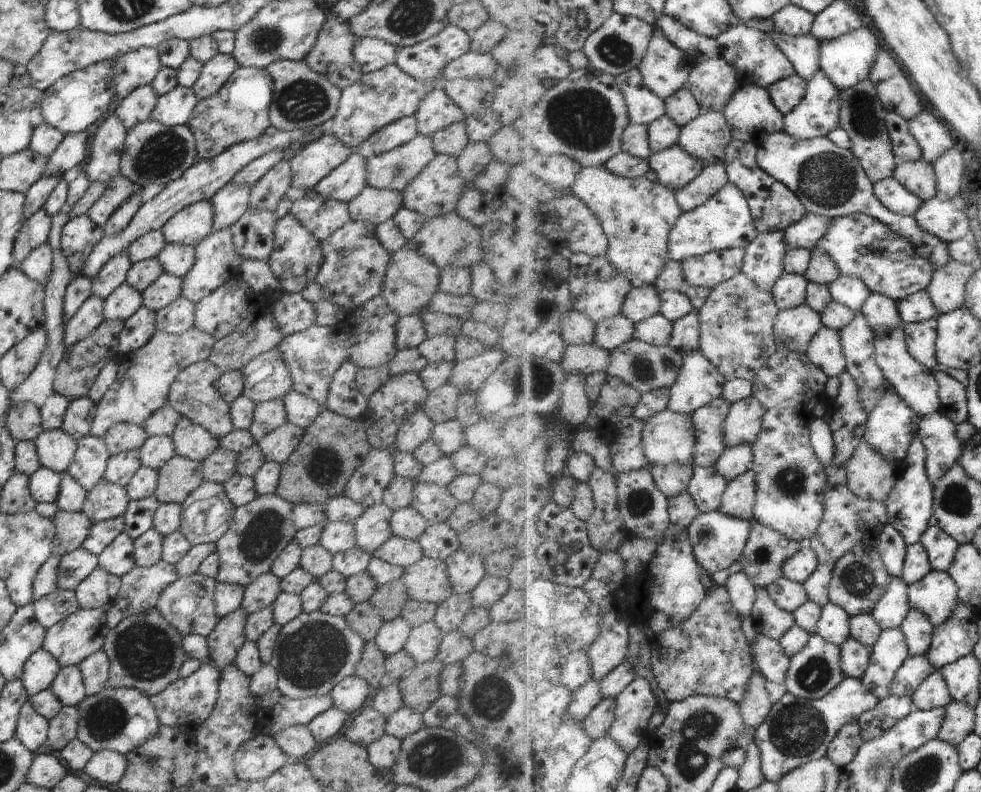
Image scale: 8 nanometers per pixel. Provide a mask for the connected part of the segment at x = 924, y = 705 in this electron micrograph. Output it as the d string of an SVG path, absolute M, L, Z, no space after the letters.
M941 670L934 671L931 677L915 692L913 706L916 710L932 710L947 707L954 701L947 678Z

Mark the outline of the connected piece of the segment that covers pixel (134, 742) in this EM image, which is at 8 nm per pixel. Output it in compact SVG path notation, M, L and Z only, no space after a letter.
M105 686L98 694L86 696L78 705L77 739L93 753L114 751L128 754L152 738L160 725L149 697L135 688Z

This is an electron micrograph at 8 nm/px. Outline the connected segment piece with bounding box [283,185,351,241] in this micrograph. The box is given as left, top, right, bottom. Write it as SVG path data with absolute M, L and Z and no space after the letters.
M291 185L284 194L292 206L286 215L293 216L314 236L323 241L351 220L348 203L334 200L316 192L316 188Z

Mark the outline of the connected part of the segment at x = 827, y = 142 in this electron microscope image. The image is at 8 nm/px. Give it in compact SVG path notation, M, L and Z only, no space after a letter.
M787 130L776 132L776 134L771 134L764 144L759 145L759 163L774 178L791 187L803 199L810 213L822 214L830 218L854 213L871 214L874 218L891 226L892 230L898 234L909 238L918 248L920 256L934 262L936 270L952 262L953 256L950 256L948 242L924 230L915 216L902 216L886 208L876 196L875 182L866 172L860 158L853 150L841 148L830 138L800 140Z

